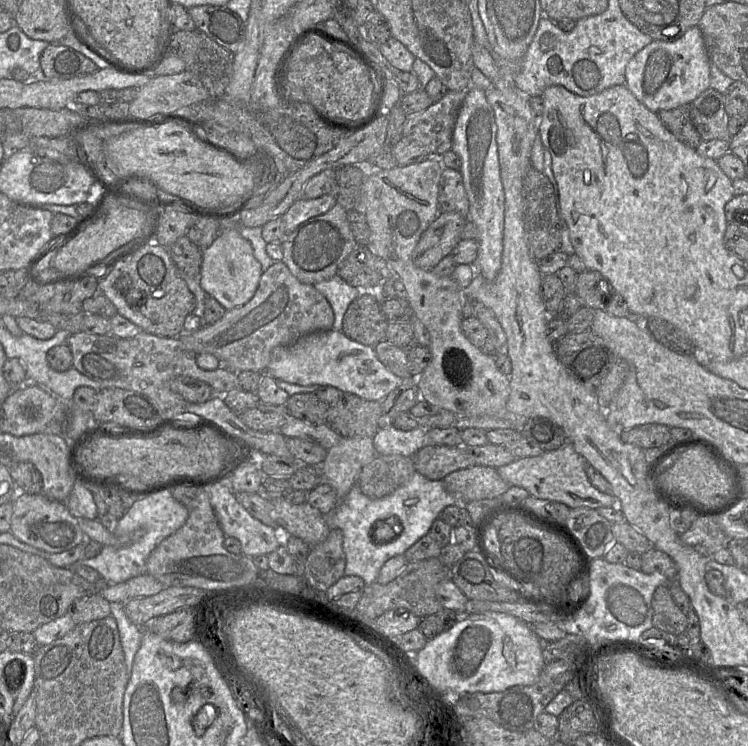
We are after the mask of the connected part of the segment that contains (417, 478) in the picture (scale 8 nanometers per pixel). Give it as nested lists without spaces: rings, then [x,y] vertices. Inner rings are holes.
[[[416,471],[406,483],[382,498],[369,498],[362,493],[358,485],[354,485],[347,496],[325,516],[329,528],[339,529],[343,534],[346,562],[344,575],[358,576],[365,585],[375,583],[381,567],[387,560],[396,555],[404,555],[408,548],[430,531],[431,525],[440,517],[441,512],[456,503],[462,502],[458,502],[456,496],[445,490],[441,480],[429,480]]]

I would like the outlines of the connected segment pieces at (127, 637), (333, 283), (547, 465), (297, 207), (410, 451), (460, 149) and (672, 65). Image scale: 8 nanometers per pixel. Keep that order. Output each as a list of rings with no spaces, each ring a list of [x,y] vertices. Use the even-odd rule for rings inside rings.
[[[110,602],[111,615],[115,618],[122,649],[125,656],[126,668],[131,674],[134,657],[140,647],[142,628],[136,626],[126,615],[125,605],[119,602]]]
[[[338,275],[313,286],[327,299],[333,310],[334,322],[332,329],[342,331],[343,317],[348,306],[363,291],[357,287],[350,286]]]
[[[570,442],[539,456],[515,459],[497,468],[497,472],[509,486],[521,487],[529,495],[563,503],[570,509],[598,509],[617,505],[614,495],[602,493],[591,484],[585,471],[585,459],[575,451]]]
[[[330,194],[314,199],[296,200],[282,215],[285,236],[288,238],[299,225],[310,218],[326,213],[335,204],[337,204],[337,200]]]
[[[393,425],[378,429],[373,445],[379,455],[401,455],[413,457],[420,449],[427,446],[427,430],[424,425],[410,431],[398,430]]]
[[[478,88],[467,90],[466,97],[456,119],[452,136],[452,150],[461,160],[460,172],[469,202],[469,214],[466,219],[467,221],[472,221],[478,230],[478,256],[472,265],[474,267],[474,276],[481,274],[485,280],[491,282],[497,277],[502,265],[505,195],[498,157],[497,125],[493,109],[487,101],[485,91]]]
[[[699,26],[671,42],[653,40],[629,61],[625,85],[650,111],[670,110],[692,102],[710,87],[710,59]]]

